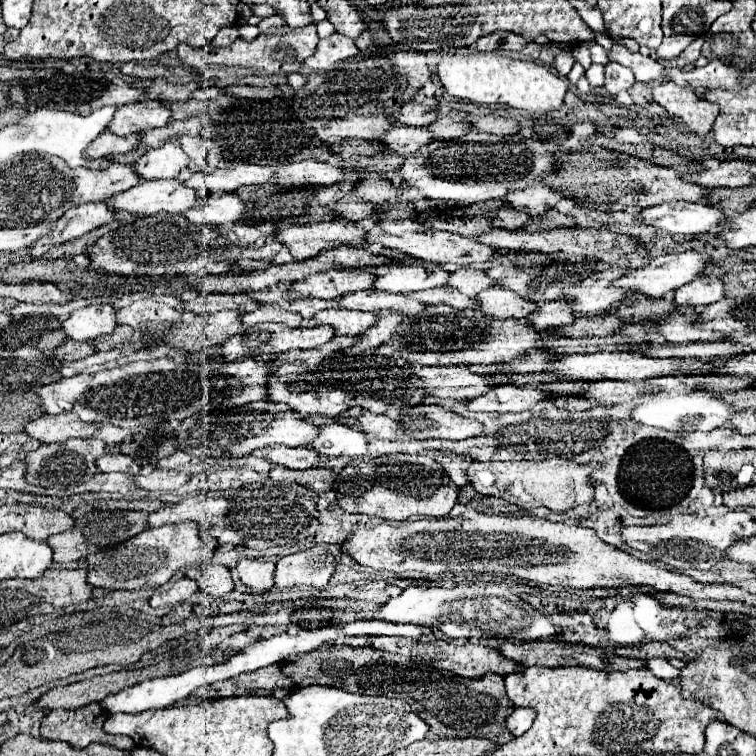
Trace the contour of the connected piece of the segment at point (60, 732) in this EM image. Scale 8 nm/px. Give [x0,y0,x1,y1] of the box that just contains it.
[40,704,134,750]

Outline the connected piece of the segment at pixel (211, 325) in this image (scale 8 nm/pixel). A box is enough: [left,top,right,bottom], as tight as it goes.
[205,310,244,344]

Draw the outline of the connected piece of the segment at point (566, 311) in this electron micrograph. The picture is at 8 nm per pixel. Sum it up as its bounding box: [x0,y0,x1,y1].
[524,302,574,328]

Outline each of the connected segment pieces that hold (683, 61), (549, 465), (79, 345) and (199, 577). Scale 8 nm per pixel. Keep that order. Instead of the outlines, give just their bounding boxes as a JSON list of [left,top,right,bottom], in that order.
[[676,38,704,68],[466,458,598,512],[54,340,98,360],[186,562,234,596]]

